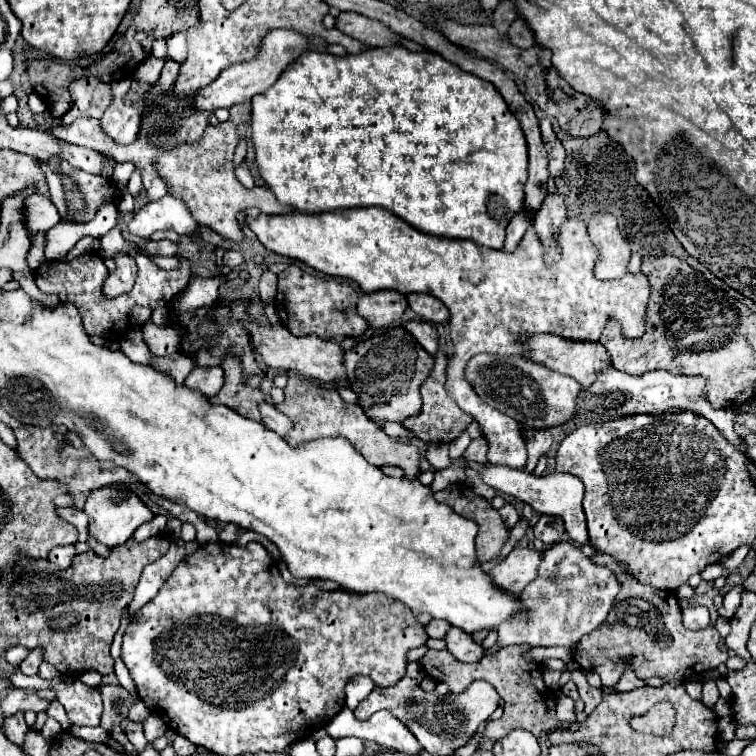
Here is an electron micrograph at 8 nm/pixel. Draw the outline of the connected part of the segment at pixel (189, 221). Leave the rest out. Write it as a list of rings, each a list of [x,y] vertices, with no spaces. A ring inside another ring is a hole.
[[[164,196],[162,200],[148,202],[142,210],[134,212],[134,218],[128,222],[128,232],[138,238],[150,238],[156,230],[174,230],[178,234],[192,234],[196,228],[198,224],[190,216],[190,210],[182,204],[182,200],[172,198],[172,196]]]

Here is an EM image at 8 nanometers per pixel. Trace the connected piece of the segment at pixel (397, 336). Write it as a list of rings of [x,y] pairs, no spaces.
[[[404,328],[376,332],[344,354],[346,380],[350,390],[358,396],[356,404],[378,424],[378,428],[384,428],[384,422],[404,422],[406,418],[420,414],[420,386],[430,376],[432,366],[434,356],[428,354]]]

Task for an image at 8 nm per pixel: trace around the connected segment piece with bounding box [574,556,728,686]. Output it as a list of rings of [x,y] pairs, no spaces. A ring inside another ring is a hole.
[[[598,556],[596,564],[606,566],[616,574],[620,582],[620,592],[602,626],[598,626],[594,632],[586,634],[580,640],[580,656],[574,654],[574,660],[580,668],[598,672],[604,686],[616,686],[628,666],[636,672],[638,678],[658,676],[664,682],[672,682],[688,680],[694,674],[706,674],[708,670],[714,670],[728,660],[728,654],[724,650],[718,652],[718,630],[714,626],[708,626],[704,630],[684,628],[682,610],[678,598],[672,596],[672,592],[662,592],[658,588],[640,584],[630,574],[626,574],[612,556]],[[628,656],[632,658],[628,660]]]

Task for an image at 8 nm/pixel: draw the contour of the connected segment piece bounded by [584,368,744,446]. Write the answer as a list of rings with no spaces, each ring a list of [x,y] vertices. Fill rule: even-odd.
[[[604,368],[598,372],[596,382],[590,388],[586,388],[584,406],[590,412],[606,414],[610,418],[628,416],[628,414],[654,414],[654,412],[666,412],[670,408],[692,410],[700,416],[706,416],[732,446],[744,444],[744,440],[740,440],[734,432],[736,412],[732,412],[732,410],[714,412],[710,408],[710,404],[706,404],[706,396],[702,396],[704,386],[706,386],[706,380],[702,380],[702,376],[674,376],[666,370],[652,370],[652,372],[638,374],[638,376],[630,376],[616,368]]]

